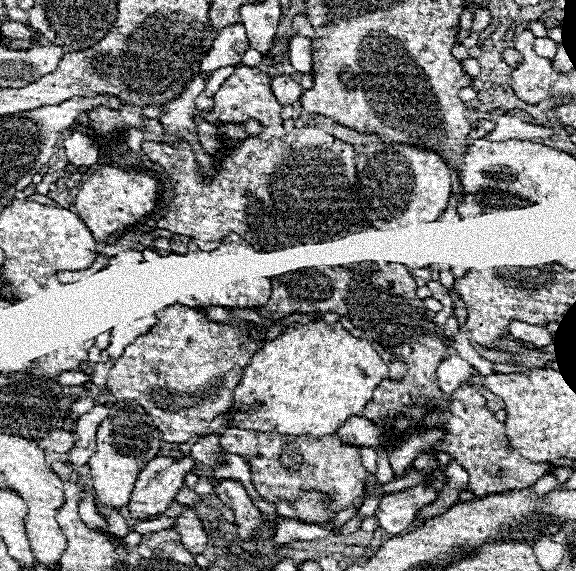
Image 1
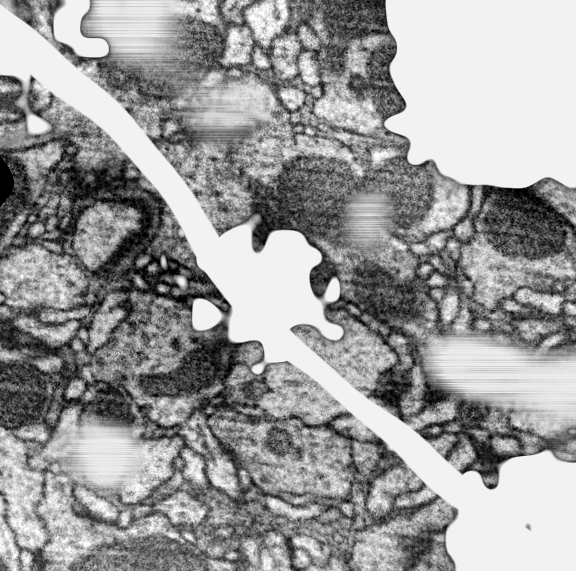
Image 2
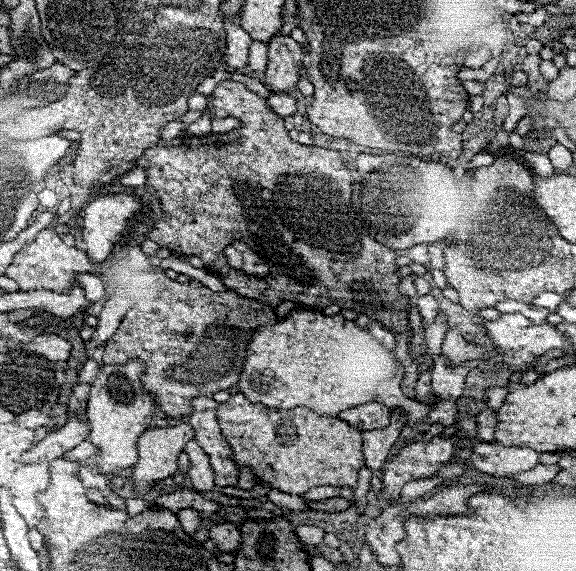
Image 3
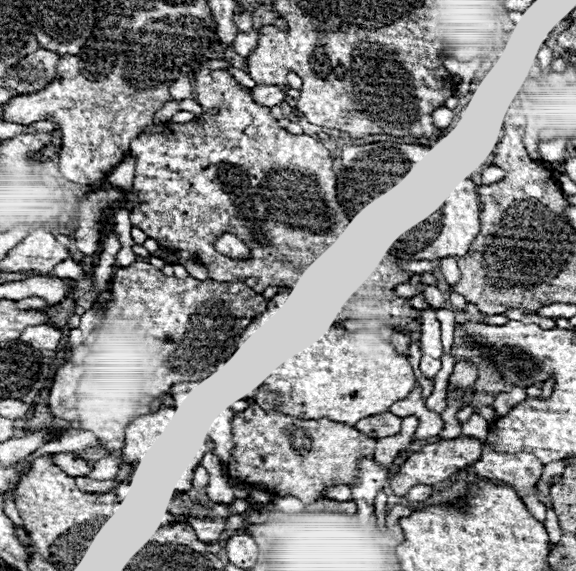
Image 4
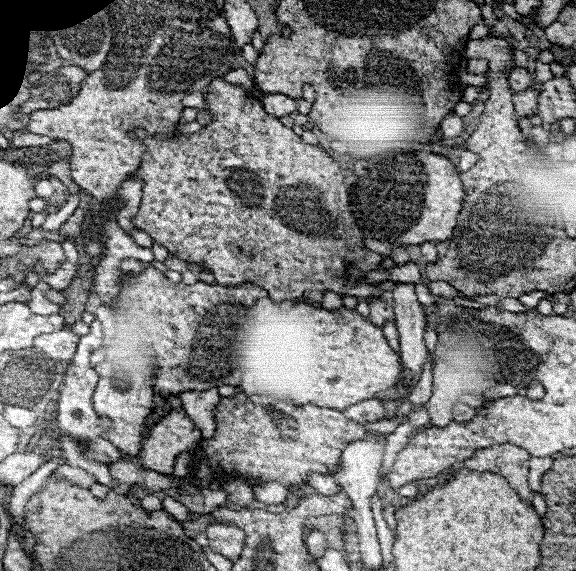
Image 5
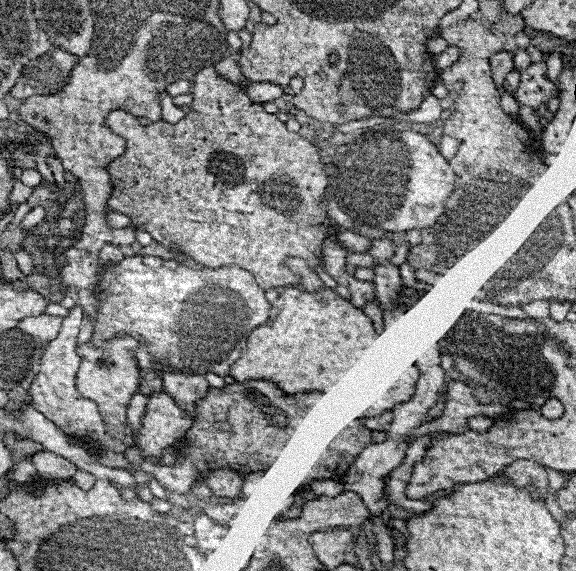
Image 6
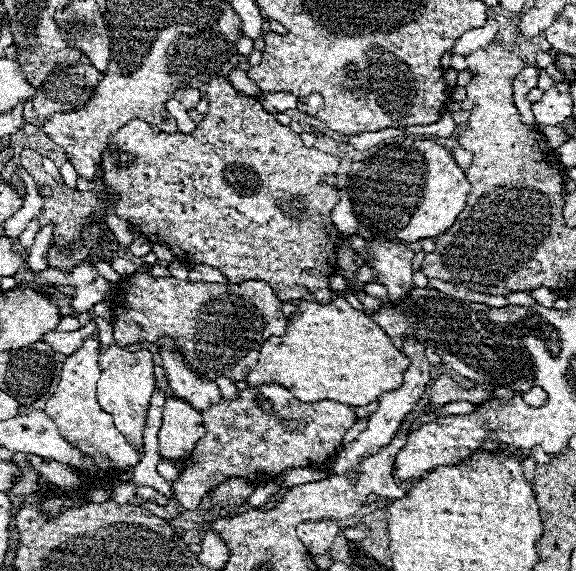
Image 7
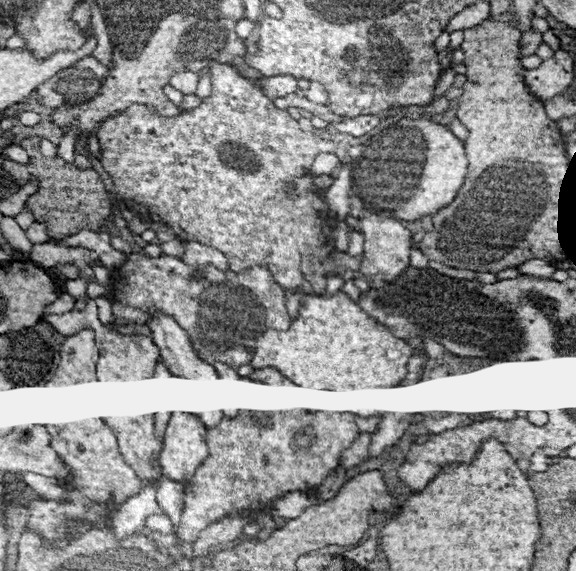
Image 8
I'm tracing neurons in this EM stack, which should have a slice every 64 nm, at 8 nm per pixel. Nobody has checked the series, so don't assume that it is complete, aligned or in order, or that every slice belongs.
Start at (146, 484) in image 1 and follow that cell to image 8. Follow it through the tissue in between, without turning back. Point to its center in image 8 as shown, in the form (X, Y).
(185, 447)

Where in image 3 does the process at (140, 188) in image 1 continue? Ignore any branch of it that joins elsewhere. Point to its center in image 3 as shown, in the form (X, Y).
(106, 222)

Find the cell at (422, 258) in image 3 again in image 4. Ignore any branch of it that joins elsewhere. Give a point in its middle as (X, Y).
(410, 267)

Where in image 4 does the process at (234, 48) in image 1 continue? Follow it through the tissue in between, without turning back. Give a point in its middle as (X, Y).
(225, 7)

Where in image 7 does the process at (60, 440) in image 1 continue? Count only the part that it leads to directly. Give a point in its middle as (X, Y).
(0, 406)

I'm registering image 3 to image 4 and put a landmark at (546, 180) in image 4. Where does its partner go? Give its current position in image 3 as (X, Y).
(526, 164)

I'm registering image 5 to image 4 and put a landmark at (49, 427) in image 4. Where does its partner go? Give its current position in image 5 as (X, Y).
(62, 438)

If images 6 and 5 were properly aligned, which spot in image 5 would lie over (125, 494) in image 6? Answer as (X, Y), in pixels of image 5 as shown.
(137, 504)

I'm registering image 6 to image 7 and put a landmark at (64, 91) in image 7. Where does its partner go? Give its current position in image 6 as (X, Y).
(47, 77)

